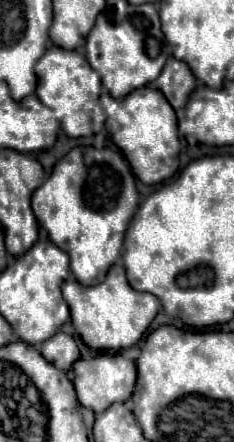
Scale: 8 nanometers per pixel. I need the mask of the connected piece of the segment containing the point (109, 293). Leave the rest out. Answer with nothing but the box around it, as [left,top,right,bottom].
[62,264,158,352]

